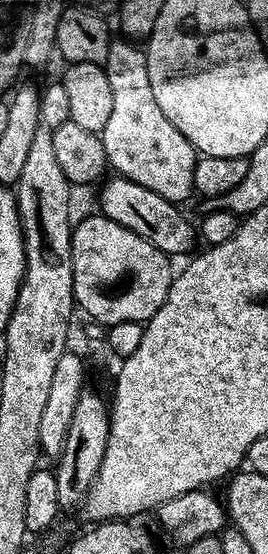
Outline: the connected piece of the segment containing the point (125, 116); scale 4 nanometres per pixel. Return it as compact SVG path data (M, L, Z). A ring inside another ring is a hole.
M114 38L107 49L103 66L107 81L111 81L111 97L115 97L115 102L111 104L111 117L99 132L103 149L107 149L110 168L122 179L147 185L147 189L159 193L159 197L167 197L167 201L184 204L184 199L194 194L193 170L199 153L193 148L191 141L187 141L187 137L183 137L183 133L179 133L179 129L175 129L175 125L171 125L171 121L163 117L163 109L159 109L159 104L155 102L155 93L151 93L151 77L147 77L147 57L144 50L128 38Z

